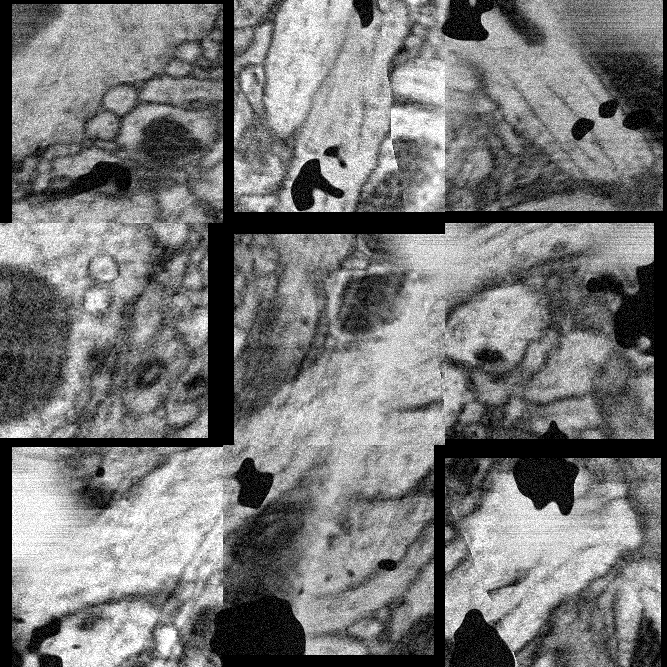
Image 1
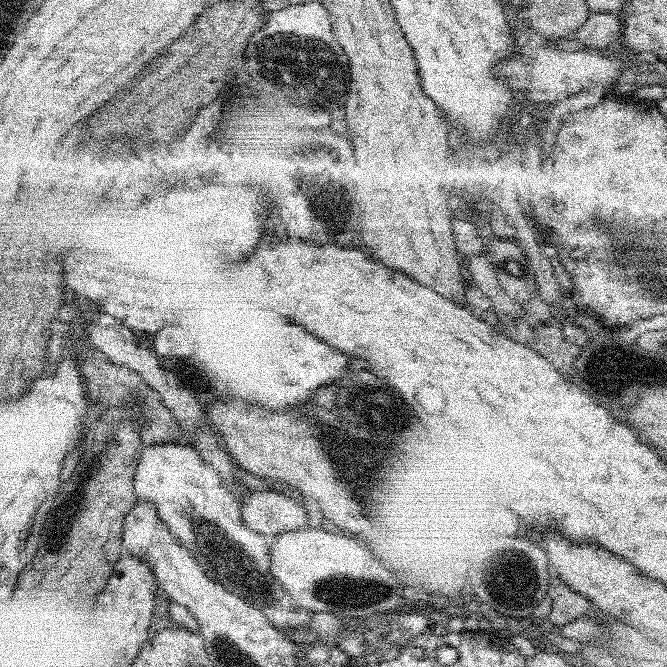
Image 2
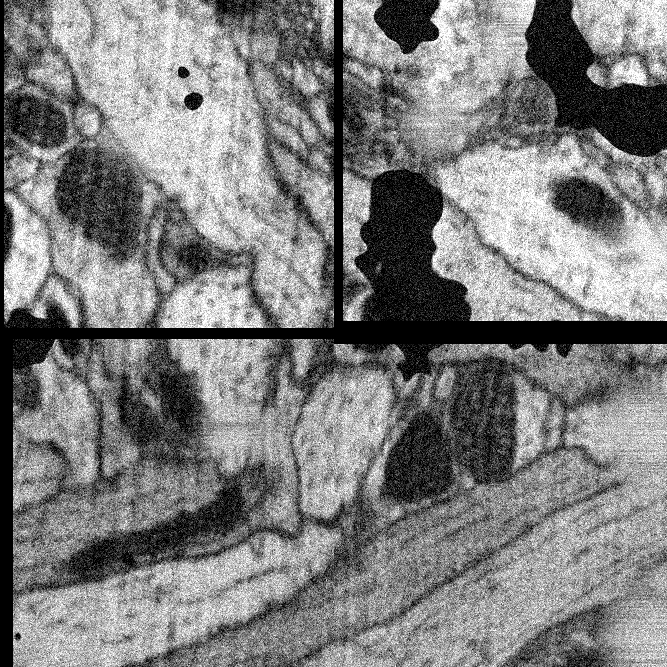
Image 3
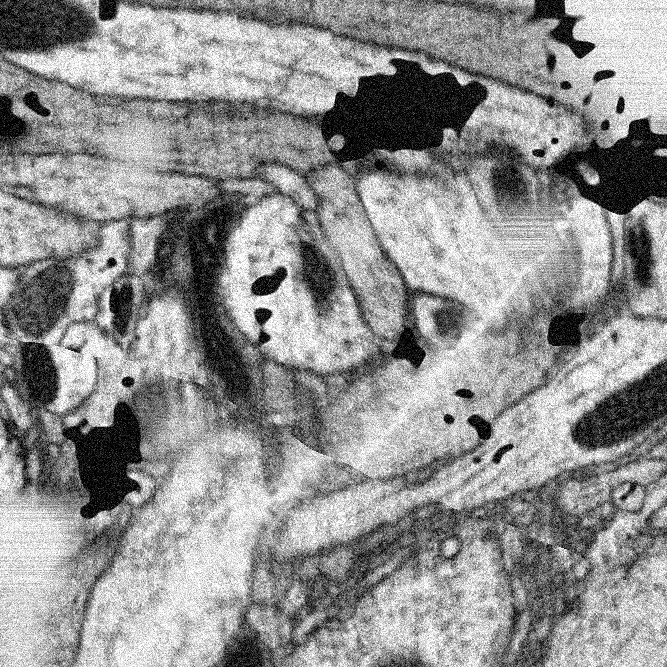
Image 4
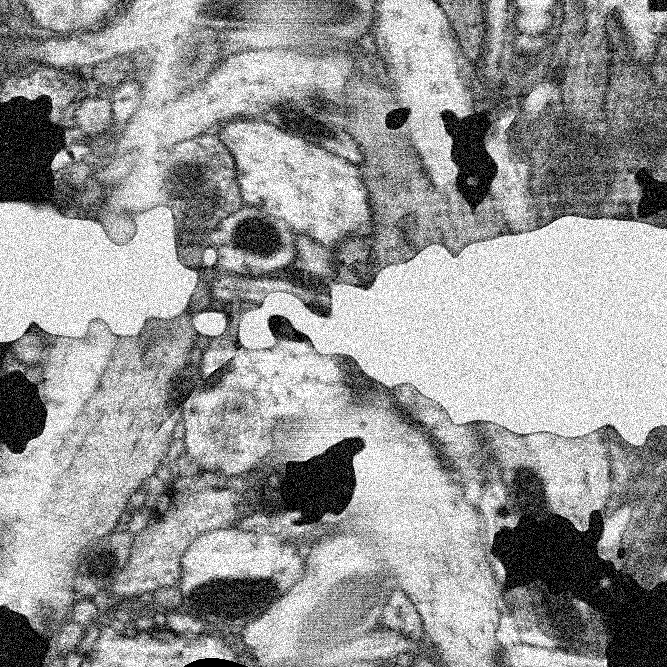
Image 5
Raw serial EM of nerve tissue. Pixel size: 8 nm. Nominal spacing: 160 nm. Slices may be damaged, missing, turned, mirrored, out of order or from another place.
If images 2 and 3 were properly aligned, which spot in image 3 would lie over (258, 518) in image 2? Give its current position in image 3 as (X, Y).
(61, 354)

